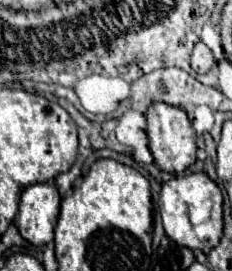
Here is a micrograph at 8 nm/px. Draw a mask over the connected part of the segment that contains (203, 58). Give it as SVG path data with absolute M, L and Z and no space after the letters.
M198 41L192 51L192 69L196 73L206 73L214 67L214 63L216 63L216 59L214 59L212 51L202 41Z

